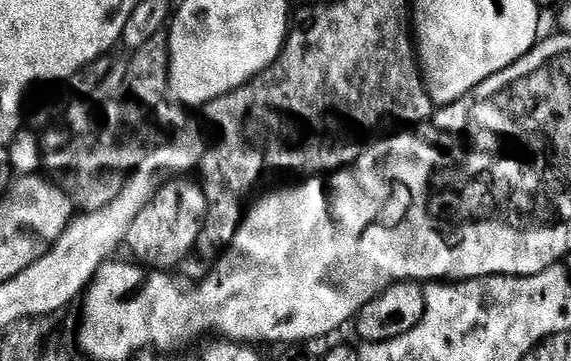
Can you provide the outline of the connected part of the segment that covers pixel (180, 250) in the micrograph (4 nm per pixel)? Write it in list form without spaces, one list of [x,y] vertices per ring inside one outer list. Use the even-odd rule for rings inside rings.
[[[173,178],[162,185],[154,198],[134,218],[126,241],[127,251],[132,251],[137,261],[153,270],[172,270],[188,255],[196,252],[198,234],[204,225],[208,203],[199,183],[192,178]]]

